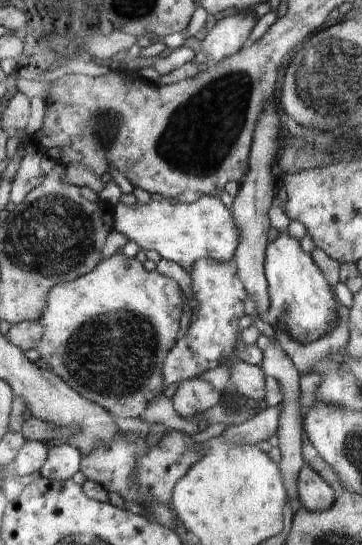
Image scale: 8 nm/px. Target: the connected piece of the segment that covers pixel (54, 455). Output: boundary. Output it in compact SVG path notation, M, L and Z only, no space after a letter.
M68 444L49 445L47 460L40 468L43 478L55 481L71 479L82 468L82 454Z

